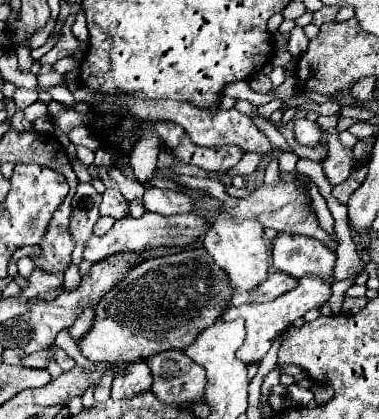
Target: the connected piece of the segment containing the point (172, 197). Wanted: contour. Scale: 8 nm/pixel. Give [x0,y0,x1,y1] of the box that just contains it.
[142,188,194,216]

